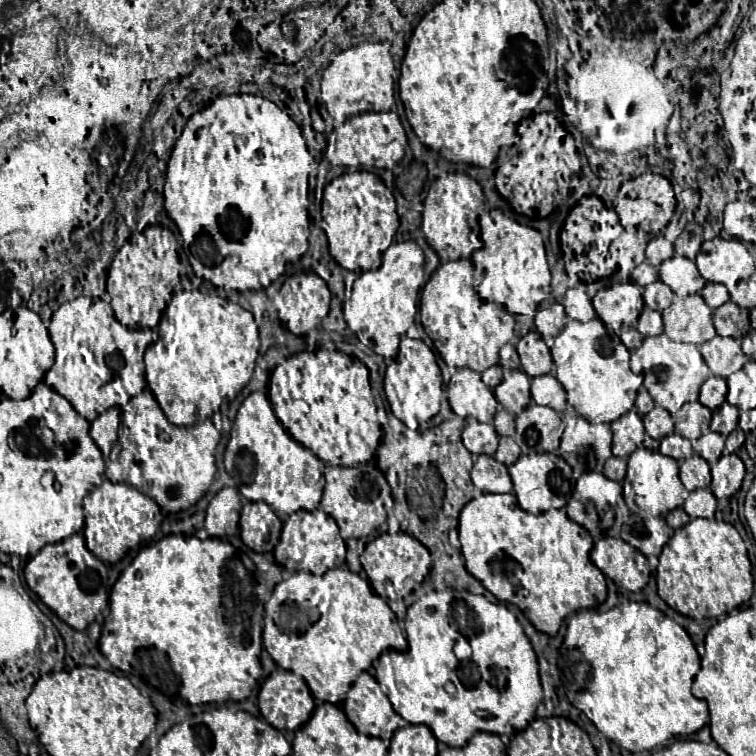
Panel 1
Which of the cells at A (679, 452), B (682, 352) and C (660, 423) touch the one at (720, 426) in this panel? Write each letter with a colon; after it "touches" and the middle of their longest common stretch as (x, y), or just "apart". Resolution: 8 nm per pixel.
A: apart
B: apart
C: apart

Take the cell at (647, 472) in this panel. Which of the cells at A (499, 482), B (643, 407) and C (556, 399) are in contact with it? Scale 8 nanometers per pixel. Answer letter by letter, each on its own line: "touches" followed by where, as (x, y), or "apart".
A: apart
B: apart
C: apart

